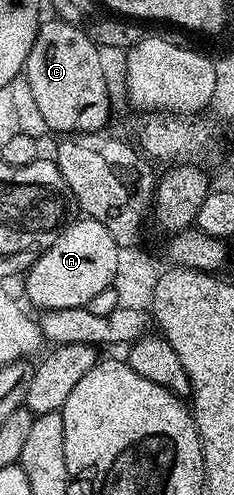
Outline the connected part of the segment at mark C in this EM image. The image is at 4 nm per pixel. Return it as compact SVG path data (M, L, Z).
M57 17L41 22L36 29L34 45L30 45L30 53L24 62L23 73L29 78L31 94L35 98L39 112L46 121L49 132L60 131L61 136L81 135L91 131L103 132L112 115L112 99L108 96L108 75L104 72L104 63L100 60L102 54L83 26L67 23Z

